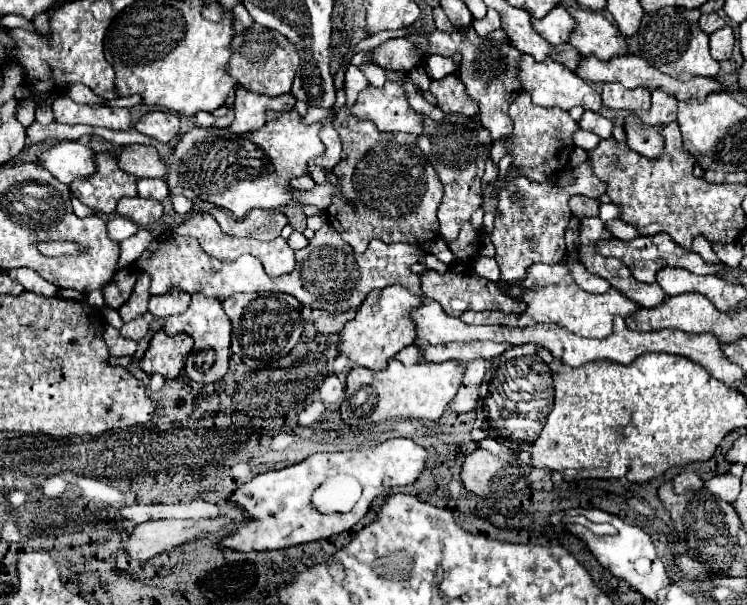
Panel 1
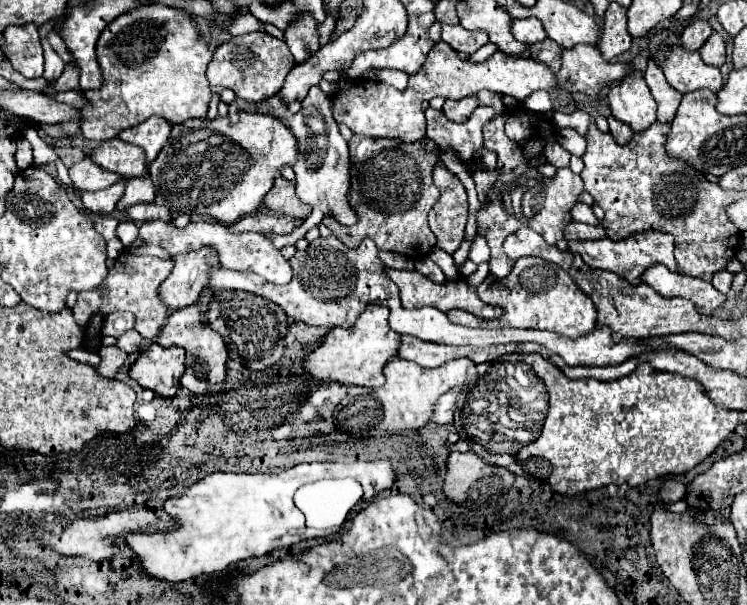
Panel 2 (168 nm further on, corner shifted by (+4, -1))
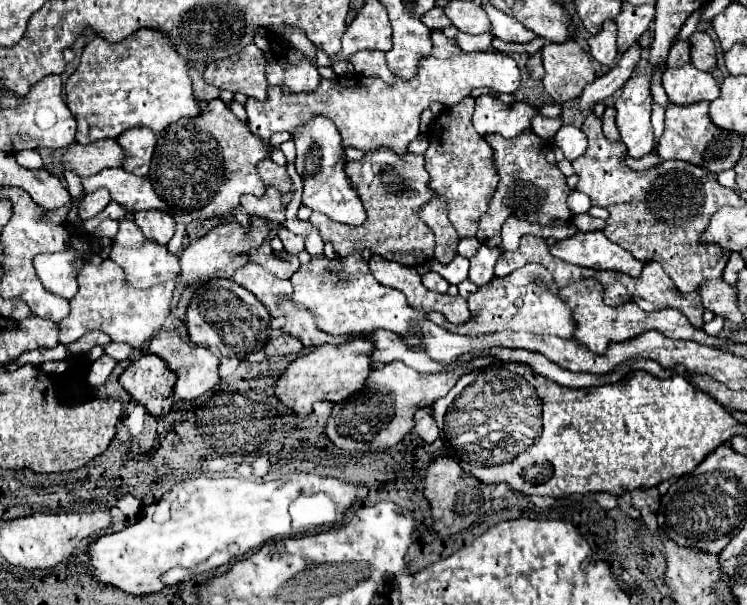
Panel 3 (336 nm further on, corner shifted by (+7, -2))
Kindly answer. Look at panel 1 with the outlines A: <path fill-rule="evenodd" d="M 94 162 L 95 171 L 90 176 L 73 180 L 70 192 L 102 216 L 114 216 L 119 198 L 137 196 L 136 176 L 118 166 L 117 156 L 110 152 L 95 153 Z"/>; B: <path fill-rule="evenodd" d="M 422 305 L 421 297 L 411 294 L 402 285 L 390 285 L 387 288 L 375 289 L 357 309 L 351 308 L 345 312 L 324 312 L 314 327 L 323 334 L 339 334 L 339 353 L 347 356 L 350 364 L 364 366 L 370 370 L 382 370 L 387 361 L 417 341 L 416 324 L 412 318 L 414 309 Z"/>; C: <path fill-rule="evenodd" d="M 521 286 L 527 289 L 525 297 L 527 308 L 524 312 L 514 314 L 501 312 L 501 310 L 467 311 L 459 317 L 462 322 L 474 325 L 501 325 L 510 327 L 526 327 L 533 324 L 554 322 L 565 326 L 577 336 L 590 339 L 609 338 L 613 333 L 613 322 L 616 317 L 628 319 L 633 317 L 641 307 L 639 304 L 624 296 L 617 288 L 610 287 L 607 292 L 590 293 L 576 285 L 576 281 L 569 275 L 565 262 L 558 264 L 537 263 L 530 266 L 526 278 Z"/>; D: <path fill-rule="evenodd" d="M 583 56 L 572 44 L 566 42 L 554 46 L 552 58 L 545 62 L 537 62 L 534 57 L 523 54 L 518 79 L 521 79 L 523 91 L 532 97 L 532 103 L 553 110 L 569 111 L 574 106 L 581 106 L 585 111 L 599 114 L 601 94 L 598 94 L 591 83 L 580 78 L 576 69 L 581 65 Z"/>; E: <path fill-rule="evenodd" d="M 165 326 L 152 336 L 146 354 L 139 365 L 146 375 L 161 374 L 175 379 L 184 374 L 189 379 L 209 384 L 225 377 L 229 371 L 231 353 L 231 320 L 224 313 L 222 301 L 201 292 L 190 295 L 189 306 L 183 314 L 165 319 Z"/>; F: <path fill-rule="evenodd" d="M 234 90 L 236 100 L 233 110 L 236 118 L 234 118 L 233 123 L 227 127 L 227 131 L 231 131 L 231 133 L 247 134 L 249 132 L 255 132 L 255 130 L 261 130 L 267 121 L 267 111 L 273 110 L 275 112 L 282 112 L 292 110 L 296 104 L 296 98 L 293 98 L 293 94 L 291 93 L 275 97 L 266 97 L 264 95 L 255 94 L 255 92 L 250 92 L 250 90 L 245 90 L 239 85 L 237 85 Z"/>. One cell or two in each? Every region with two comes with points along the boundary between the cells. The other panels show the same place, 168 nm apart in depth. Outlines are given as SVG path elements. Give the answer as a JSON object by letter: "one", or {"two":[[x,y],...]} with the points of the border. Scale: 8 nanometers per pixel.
{"A":"one","B":{"two":[[357,309],[340,330],[340,333]]},"C":"one","D":{"two":[[552,57],[555,61],[559,61],[575,71]]},"E":{"two":[[162,329],[168,334],[185,332],[192,340],[183,373]]},"F":"one"}

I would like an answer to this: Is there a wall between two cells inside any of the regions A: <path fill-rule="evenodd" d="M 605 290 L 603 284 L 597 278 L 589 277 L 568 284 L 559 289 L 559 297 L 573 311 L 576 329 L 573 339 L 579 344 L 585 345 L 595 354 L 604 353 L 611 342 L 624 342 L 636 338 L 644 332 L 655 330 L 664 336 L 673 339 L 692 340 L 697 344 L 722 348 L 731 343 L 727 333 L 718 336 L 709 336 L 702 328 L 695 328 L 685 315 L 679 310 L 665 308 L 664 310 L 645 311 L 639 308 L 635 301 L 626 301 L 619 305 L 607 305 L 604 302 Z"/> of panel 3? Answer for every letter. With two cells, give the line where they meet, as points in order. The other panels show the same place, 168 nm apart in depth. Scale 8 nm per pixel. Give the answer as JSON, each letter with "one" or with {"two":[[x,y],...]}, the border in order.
{"A":"one"}

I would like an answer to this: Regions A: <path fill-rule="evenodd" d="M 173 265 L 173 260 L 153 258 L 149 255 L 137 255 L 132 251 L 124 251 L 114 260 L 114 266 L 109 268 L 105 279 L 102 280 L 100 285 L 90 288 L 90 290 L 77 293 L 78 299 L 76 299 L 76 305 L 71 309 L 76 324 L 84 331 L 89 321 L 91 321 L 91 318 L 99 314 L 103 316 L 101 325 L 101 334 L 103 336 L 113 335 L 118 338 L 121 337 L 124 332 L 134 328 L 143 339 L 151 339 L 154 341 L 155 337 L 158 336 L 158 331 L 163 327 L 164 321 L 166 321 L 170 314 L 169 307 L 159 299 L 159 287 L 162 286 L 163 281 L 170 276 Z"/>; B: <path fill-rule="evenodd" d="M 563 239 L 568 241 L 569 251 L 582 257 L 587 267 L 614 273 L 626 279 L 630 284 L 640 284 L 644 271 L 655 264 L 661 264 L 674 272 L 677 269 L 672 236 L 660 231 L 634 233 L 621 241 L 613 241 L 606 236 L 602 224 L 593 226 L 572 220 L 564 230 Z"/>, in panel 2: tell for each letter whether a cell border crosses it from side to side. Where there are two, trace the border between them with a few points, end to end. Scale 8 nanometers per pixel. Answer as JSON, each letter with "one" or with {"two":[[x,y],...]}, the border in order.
{"A":{"two":[[103,316],[114,311],[129,311],[134,318],[134,327]]},"B":{"two":[[605,236],[593,240],[571,239],[568,241]]}}

